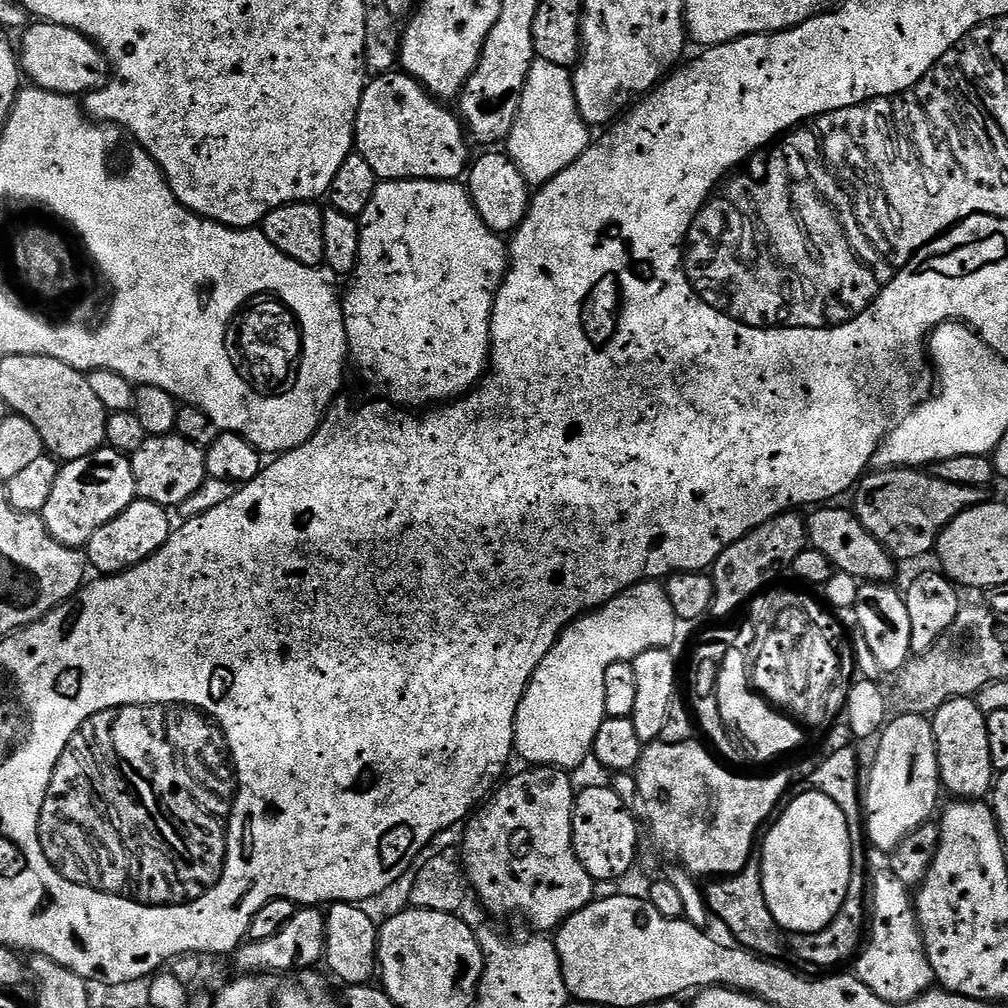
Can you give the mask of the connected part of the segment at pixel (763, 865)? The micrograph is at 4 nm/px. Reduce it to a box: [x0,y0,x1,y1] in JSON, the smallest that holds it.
[758,790,854,934]

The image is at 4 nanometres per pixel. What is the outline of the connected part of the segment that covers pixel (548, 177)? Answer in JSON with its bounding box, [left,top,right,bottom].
[506,58,590,186]

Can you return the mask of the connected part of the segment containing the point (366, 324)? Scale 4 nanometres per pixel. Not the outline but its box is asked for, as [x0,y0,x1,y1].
[342,180,508,410]

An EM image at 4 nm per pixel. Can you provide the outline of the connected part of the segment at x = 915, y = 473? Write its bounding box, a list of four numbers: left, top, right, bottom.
[854,468,985,561]

